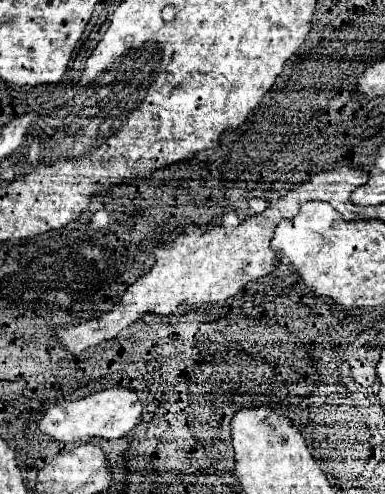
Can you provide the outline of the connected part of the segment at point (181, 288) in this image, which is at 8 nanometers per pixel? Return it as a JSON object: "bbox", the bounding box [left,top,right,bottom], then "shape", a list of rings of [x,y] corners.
{"bbox":[56,206,284,354],"shape":[[[270,206],[266,212],[244,220],[236,228],[214,228],[206,232],[192,228],[180,236],[164,236],[164,240],[170,242],[154,250],[154,266],[124,292],[124,296],[114,304],[110,312],[104,312],[100,320],[90,320],[78,326],[62,328],[56,332],[56,338],[72,354],[80,354],[88,346],[118,336],[120,330],[124,330],[130,322],[136,322],[140,314],[154,312],[166,316],[174,314],[182,306],[216,304],[228,300],[230,296],[240,292],[246,286],[246,282],[262,278],[276,268],[278,260],[276,252],[270,248],[270,238],[274,234],[276,224],[282,218],[284,214],[278,208]]]}

